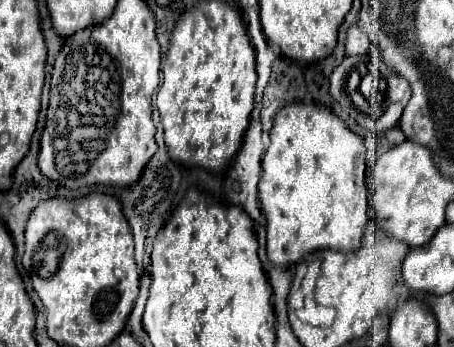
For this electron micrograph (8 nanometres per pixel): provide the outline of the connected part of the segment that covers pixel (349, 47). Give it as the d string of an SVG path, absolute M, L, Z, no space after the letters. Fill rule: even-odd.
M351 25L347 29L347 37L345 37L347 55L363 55L363 53L367 53L369 45L371 45L371 39L359 25Z

